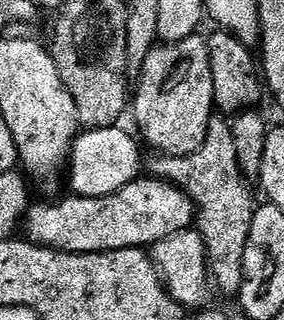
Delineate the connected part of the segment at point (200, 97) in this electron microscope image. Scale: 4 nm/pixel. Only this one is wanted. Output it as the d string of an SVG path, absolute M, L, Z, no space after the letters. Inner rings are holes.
M197 34L173 44L157 43L146 58L137 80L140 81L137 84L135 81L130 108L136 111L136 124L140 127L143 143L163 155L196 153L202 142L206 142L216 108L207 39Z

